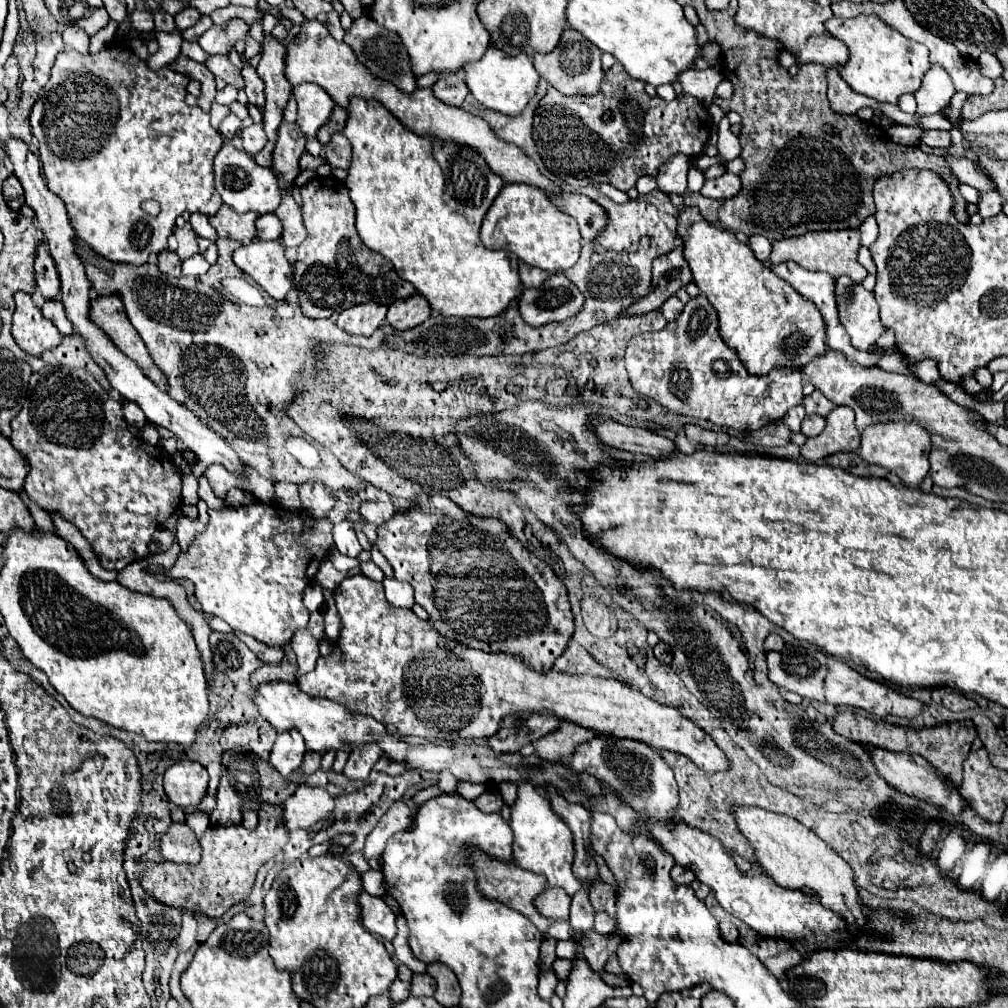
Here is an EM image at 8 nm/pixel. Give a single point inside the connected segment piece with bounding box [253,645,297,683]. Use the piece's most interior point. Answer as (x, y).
(285, 671)

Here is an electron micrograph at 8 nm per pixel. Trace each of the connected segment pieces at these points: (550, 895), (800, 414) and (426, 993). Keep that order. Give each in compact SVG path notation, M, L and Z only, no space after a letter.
M547 889L541 893L541 899L535 899L537 911L549 917L551 921L567 921L569 905L571 897L563 889Z
M795 405L795 407L791 407L791 409L787 411L787 415L783 417L783 421L789 425L791 431L799 431L803 417L805 417L805 409L803 409L803 405Z
M415 973L411 979L411 995L413 997L431 997L435 993L435 979L429 973Z

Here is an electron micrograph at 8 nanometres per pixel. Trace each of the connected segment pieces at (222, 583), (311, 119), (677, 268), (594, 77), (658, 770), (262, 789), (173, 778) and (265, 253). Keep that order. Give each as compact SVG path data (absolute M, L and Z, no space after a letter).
M261 501L241 507L223 505L221 509L209 509L207 529L197 533L189 543L189 549L179 551L175 567L169 571L161 569L161 575L167 575L169 579L189 579L195 585L195 597L201 603L203 613L219 617L233 629L271 647L283 647L297 629L307 627L309 611L303 605L303 591L311 583L309 565L311 561L317 561L319 569L321 553L333 549L331 529L333 525L329 519L315 519L303 511L291 513L279 505L263 505Z
M295 85L293 97L297 101L297 125L309 139L313 139L317 129L331 115L335 103L325 89L319 89L319 85Z
M671 251L663 257L657 257L653 261L651 293L643 297L643 301L631 305L631 309L627 309L623 317L635 317L659 309L663 301L667 301L671 295L683 289L689 281L691 281L691 269L687 267L683 251Z
M565 29L559 45L551 53L537 53L533 59L535 69L541 77L545 77L557 91L563 95L595 95L599 91L599 83L603 77L601 69L601 51L591 45L581 33L575 33L575 29Z
M597 735L585 743L579 743L567 761L575 773L589 773L607 783L627 805L641 813L649 823L651 821L677 821L677 783L673 779L671 767L663 761L661 753L649 745L643 745L635 739L621 739L611 735Z
M231 747L223 753L221 759L221 783L217 789L217 807L211 813L213 825L239 825L241 823L241 807L247 805L251 809L257 809L259 801L283 805L283 801L293 795L297 785L303 781L301 775L293 773L291 777L281 777L277 769L271 769L271 763L257 757L253 751L247 751L243 747Z
M181 759L165 771L165 793L179 807L193 807L205 797L207 781L207 769L201 763Z
M255 239L241 245L233 253L233 261L277 301L285 299L293 287L293 267L285 259L285 247L279 241Z

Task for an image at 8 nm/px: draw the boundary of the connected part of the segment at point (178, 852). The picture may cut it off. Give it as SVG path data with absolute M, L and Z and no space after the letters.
M171 823L169 831L159 837L161 853L167 861L195 865L201 859L201 845L187 823Z

